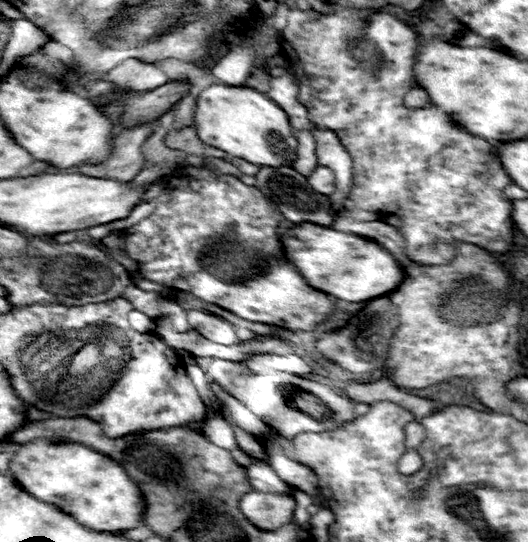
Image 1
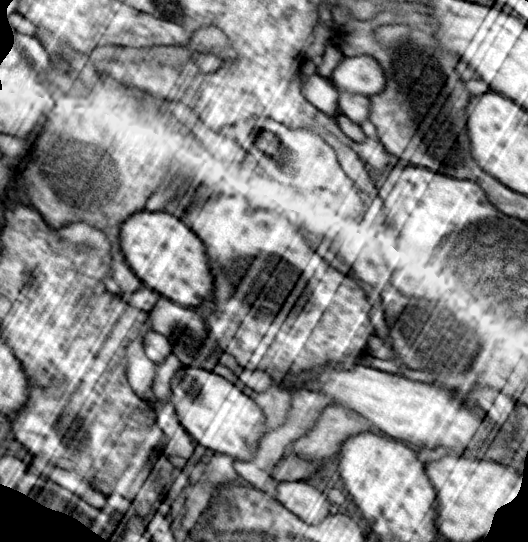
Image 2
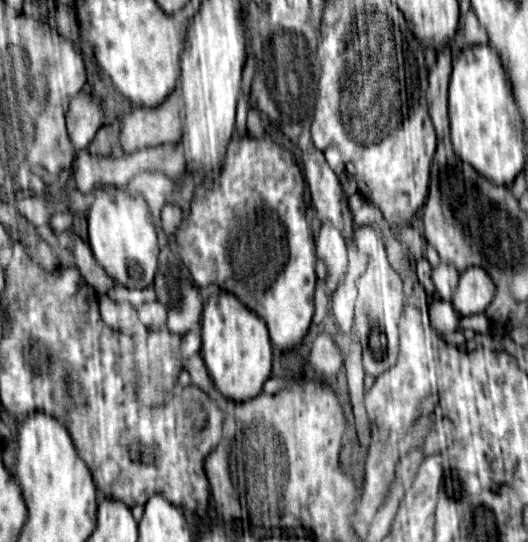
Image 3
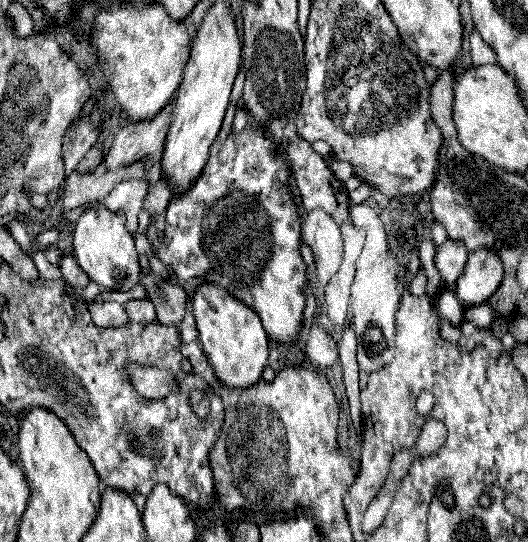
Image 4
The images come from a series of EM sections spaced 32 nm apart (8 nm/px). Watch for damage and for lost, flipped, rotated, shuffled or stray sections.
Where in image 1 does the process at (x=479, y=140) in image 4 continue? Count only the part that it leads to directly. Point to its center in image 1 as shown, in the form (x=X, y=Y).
(x=96, y=492)

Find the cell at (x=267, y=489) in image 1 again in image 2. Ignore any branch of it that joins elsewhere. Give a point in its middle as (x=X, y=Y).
(x=356, y=106)

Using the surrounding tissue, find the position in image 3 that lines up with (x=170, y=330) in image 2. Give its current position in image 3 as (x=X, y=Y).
(x=176, y=312)

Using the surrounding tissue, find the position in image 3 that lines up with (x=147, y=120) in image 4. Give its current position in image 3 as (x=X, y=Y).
(x=153, y=108)

